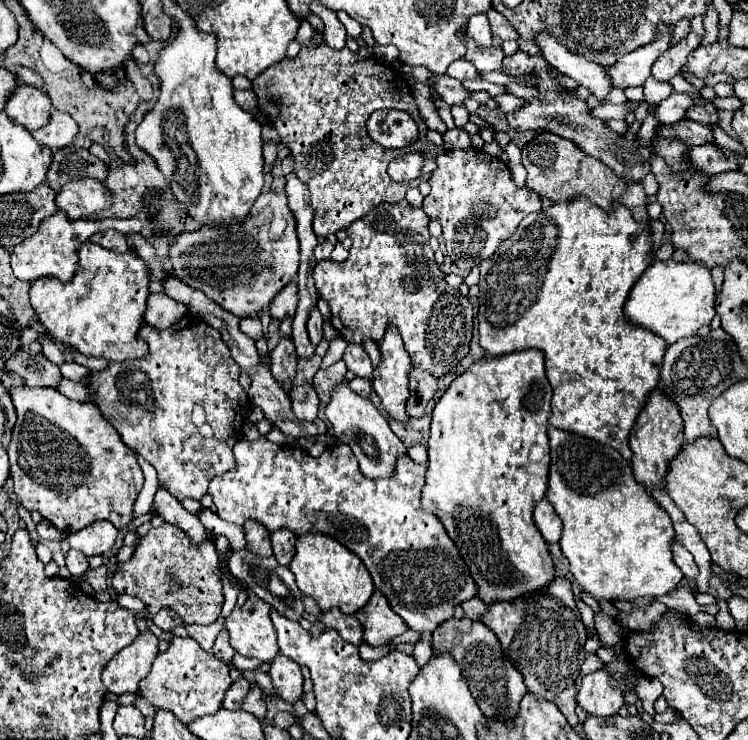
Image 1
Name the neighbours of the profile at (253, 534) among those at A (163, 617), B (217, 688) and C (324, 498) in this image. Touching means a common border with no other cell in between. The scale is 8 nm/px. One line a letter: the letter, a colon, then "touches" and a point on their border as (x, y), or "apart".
A: apart
B: apart
C: touches (259, 523)

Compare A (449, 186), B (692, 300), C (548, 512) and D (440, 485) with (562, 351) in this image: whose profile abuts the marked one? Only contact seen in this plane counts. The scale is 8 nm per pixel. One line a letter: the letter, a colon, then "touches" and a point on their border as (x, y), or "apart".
A: touches (510, 235)
B: touches (638, 325)
C: apart
D: touches (544, 372)

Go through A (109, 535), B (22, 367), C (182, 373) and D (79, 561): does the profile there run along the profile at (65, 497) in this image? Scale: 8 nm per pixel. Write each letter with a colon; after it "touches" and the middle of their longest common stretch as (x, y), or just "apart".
A: touches (95, 522)
B: touches (40, 386)
C: touches (112, 425)
D: apart

